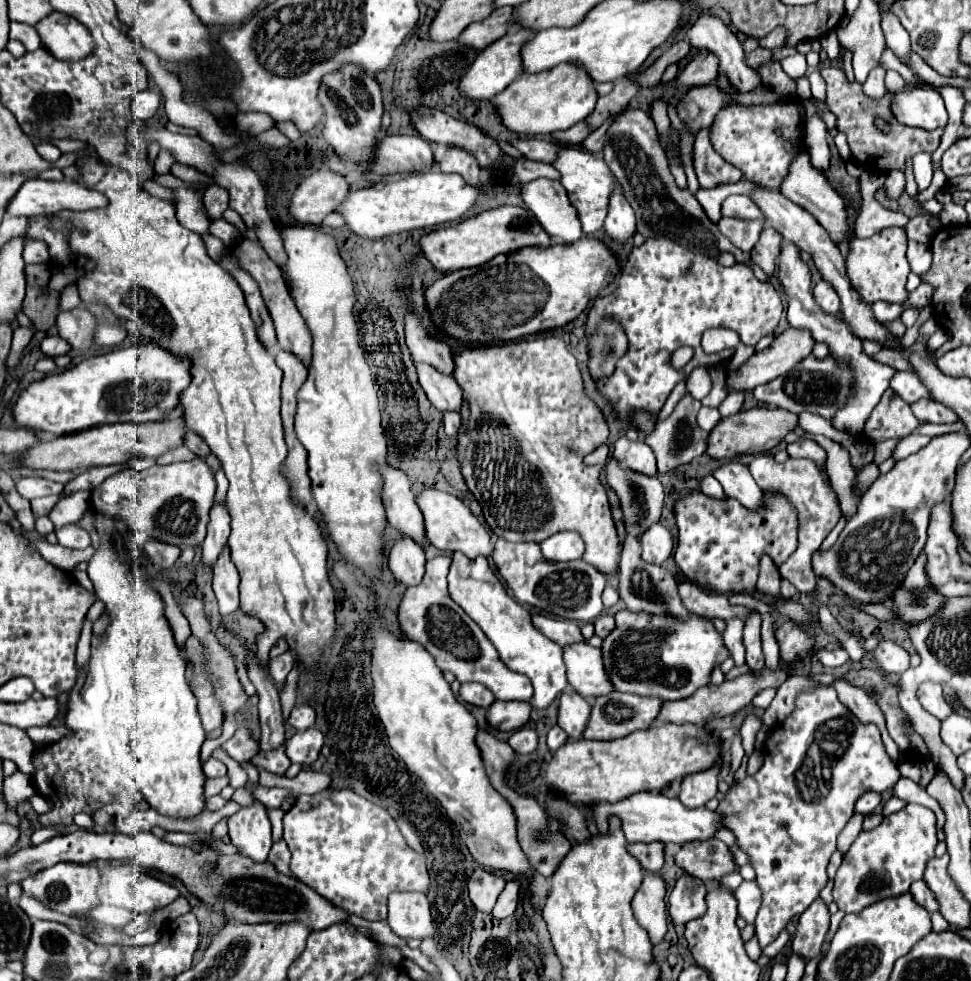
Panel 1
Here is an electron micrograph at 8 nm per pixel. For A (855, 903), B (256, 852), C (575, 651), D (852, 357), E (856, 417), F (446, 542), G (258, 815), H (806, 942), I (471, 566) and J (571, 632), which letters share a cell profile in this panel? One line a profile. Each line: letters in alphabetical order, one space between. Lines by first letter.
A
B G
C
D E
F
H
I
J

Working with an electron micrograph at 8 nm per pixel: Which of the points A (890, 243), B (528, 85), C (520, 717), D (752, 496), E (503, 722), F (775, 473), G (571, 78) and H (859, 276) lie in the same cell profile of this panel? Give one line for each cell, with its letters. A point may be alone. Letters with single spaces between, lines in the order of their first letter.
A H
B G
C E
D
F

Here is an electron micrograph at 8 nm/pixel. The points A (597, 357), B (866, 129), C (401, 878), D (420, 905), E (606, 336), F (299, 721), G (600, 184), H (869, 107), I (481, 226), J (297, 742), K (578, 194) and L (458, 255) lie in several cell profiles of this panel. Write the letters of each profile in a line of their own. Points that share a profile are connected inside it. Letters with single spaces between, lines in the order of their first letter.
A E
B H
C
D
F
G K
I L
J

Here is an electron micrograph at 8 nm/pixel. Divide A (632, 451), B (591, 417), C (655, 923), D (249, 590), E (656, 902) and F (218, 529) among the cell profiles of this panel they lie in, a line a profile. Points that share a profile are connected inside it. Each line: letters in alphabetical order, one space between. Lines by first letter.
A
B
C E
D
F

